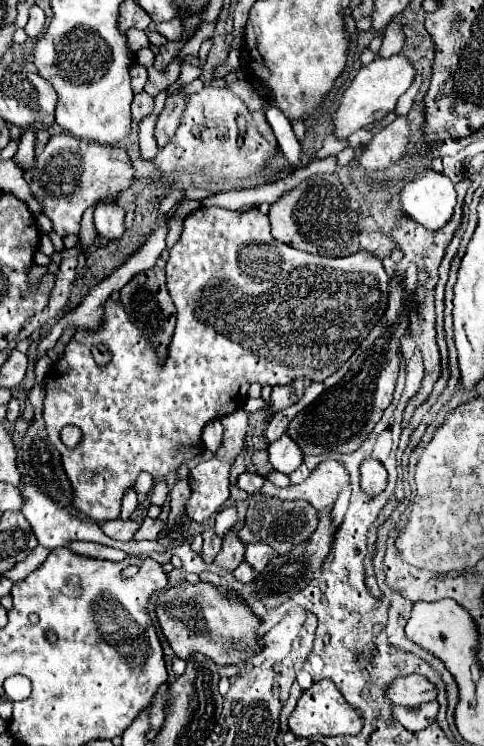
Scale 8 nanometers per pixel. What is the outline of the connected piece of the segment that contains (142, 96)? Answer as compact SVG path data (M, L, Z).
M140 92L134 96L132 100L132 120L134 122L140 122L144 116L148 116L154 108L154 98L146 92Z

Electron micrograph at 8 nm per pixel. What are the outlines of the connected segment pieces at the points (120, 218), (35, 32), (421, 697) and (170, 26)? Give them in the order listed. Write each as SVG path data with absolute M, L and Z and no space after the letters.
M98 202L94 224L102 238L118 240L124 234L124 210L116 202Z
M34 4L32 10L30 10L30 20L26 24L26 34L30 38L38 38L42 32L44 32L44 12Z
M408 674L392 680L392 684L386 688L386 696L392 704L418 706L422 702L436 700L436 688L424 676Z
M174 18L170 22L162 22L162 24L156 24L156 26L158 26L158 32L164 34L168 40L178 40L182 36L180 18Z

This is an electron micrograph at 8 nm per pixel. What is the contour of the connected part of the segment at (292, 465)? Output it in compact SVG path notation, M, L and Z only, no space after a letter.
M286 434L268 446L270 466L282 474L294 472L302 464L302 458L304 458L304 454L296 446L296 442L292 442Z

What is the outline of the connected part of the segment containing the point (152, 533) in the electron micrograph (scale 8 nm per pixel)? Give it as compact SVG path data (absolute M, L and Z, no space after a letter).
M144 518L142 526L138 528L138 532L134 534L134 540L156 540L158 532L164 528L164 522L160 518Z

